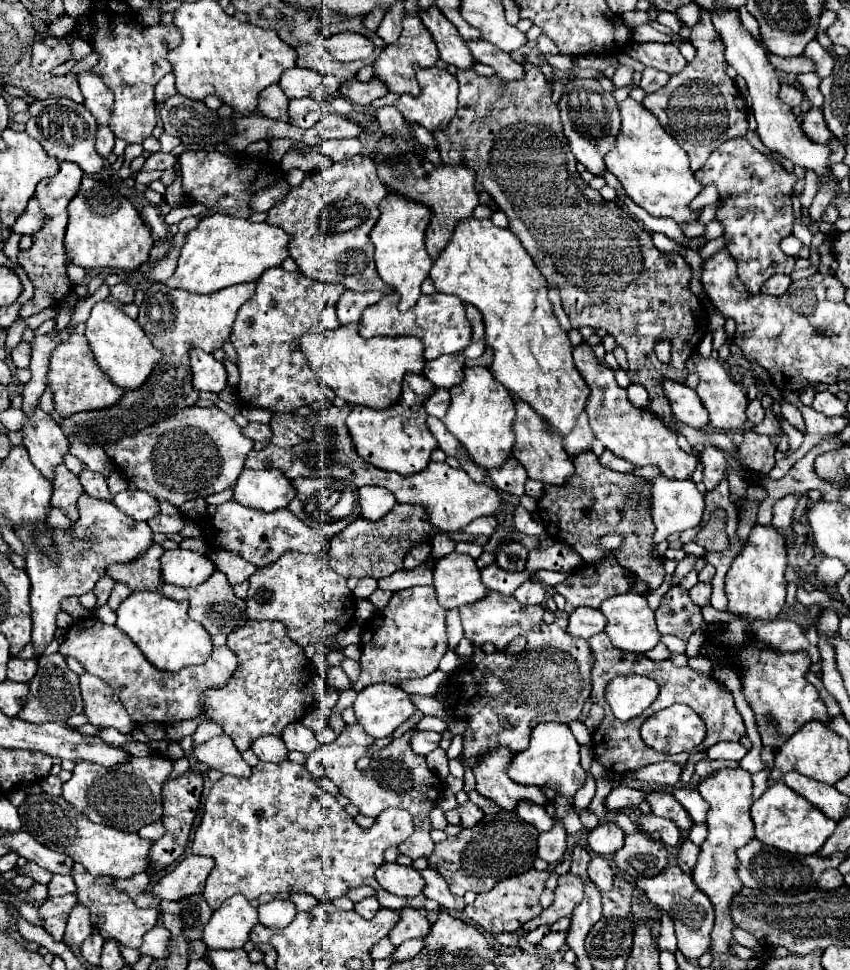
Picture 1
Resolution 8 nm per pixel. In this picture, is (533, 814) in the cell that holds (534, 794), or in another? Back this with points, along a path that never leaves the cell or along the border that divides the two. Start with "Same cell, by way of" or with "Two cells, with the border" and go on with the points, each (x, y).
Two cells, with the border (515, 811), (516, 806), (523, 801), (545, 805)

